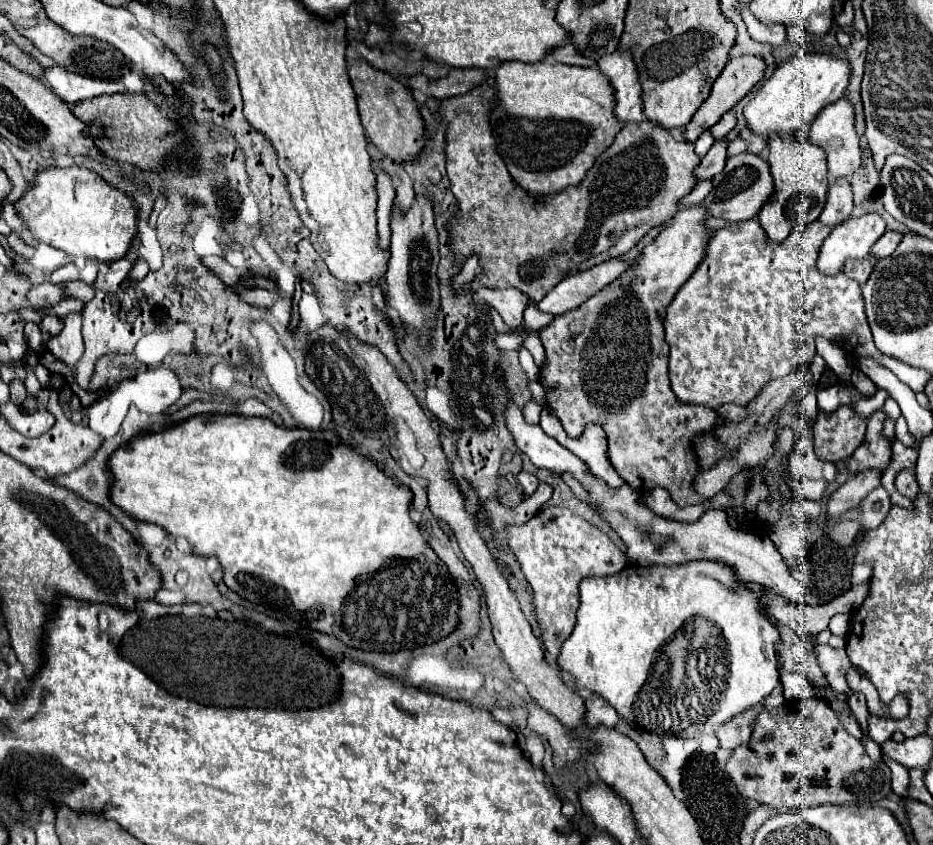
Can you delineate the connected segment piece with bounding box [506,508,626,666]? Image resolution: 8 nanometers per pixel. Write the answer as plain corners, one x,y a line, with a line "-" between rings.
544,508
522,526
508,526
508,546
518,556
522,572
534,590
536,620
542,628
546,660
556,666
556,656
576,624
578,584
586,576
616,574
626,566
626,556
596,526
568,508

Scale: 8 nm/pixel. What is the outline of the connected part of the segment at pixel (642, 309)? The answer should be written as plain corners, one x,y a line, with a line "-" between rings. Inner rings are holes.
704,204
678,210
656,240
644,248
636,268
624,272
584,304
558,316
550,326
538,332
546,350
546,364
540,370
540,382
548,388
548,408
560,418
566,434
576,438
582,434
586,424
600,424
608,434
608,458
624,482
638,492
662,486
670,492
678,506
704,502
704,498
692,488
692,480
700,472
696,456
692,454
692,440
694,436
714,428
714,424
718,424
718,416
710,408
682,404
676,400
668,380
668,344
664,340
662,322
666,306
678,288
694,274
702,256
706,256
706,244
712,232
706,226
708,218
710,214

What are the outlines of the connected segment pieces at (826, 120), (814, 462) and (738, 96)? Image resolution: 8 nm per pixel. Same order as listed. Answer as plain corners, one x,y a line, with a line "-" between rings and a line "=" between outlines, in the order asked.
842,96
840,100
836,100
836,104
828,104
826,108
822,108
818,118
812,122
810,138
814,144
824,148
828,156
830,180
840,178
840,176
852,176
854,170
860,168
860,136
856,134
854,120
856,120
854,106
846,96
=
800,440
794,446
790,462
790,478
796,482
804,478
826,478
832,482
836,478
836,466
832,462
818,460
812,450
812,442
808,440
=
746,54
746,56
732,58
732,60
726,64
726,68
722,70
720,78
714,82
710,98
708,98
708,100
706,100
706,102
696,110
692,122
686,126
686,140
688,140
688,142
694,142
694,140
704,132
704,130
712,128
712,126
722,118
722,114
726,114
726,112
728,112
736,102
740,102
740,100
742,100
742,98
752,90
754,84
758,84
758,82
762,80
764,70
766,70
766,62
764,62
762,56

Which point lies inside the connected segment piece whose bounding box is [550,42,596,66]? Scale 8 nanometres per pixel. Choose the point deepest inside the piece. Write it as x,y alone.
567,54

